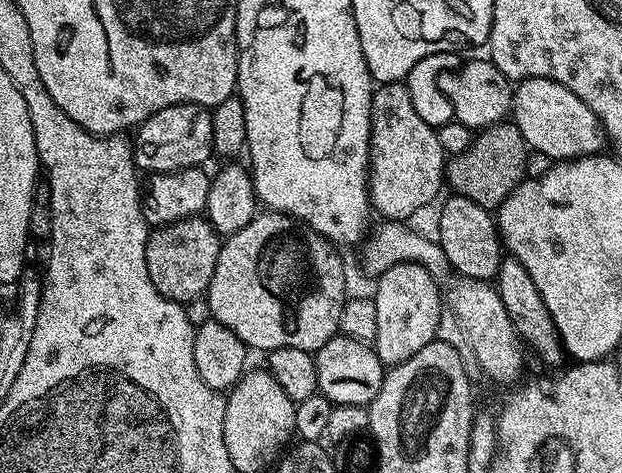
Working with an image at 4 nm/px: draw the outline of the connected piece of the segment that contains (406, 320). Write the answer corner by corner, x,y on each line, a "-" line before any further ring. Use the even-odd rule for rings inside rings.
390,263
386,269
378,279
378,288
372,292
376,305
376,337
372,346
380,361
387,368
392,368
398,363
408,361
408,357
424,349
424,345
435,342
439,326
444,319
444,295
443,292
442,295
438,292
439,280
418,263

